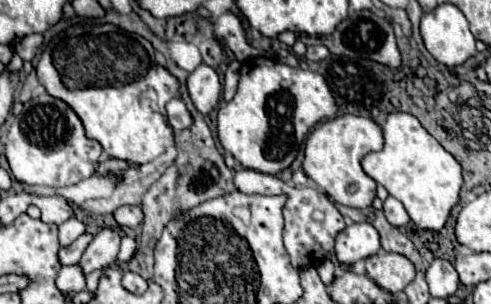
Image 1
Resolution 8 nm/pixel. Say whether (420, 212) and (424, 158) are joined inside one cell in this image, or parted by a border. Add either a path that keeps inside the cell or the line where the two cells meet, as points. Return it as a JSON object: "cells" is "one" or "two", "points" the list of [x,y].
{"cells":"one","points":[[422,208]]}

